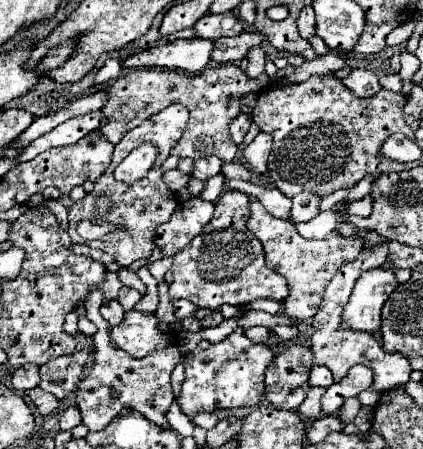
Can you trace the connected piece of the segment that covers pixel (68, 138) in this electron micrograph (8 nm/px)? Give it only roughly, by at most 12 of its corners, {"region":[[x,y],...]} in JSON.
{"region":[[90,112],[62,122],[36,138],[18,154],[18,164],[52,146],[78,142],[102,124],[102,114]]}

